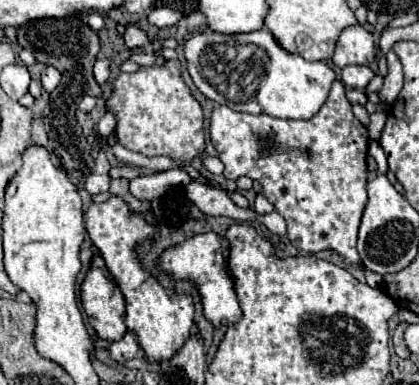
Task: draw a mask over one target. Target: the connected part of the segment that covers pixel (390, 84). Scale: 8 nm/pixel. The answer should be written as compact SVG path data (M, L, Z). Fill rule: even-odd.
M393 49L387 53L387 61L389 61L389 73L385 77L383 89L379 91L379 99L383 105L391 107L395 97L399 95L399 91L403 87L403 71L401 71L401 61Z

